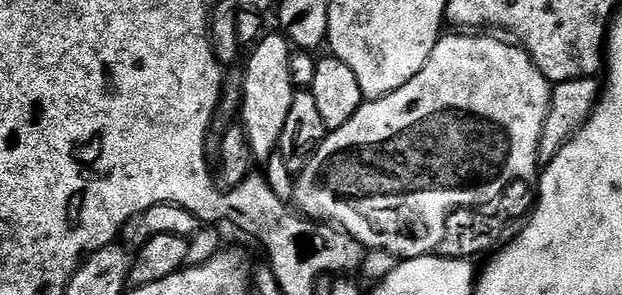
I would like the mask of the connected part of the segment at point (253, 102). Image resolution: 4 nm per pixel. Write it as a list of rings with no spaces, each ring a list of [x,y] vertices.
[[[278,32],[264,33],[259,41],[250,47],[247,67],[241,77],[241,101],[237,106],[237,118],[241,123],[243,136],[251,157],[256,163],[265,164],[272,154],[280,149],[282,129],[289,116],[290,104],[297,93],[290,78],[291,44]]]

